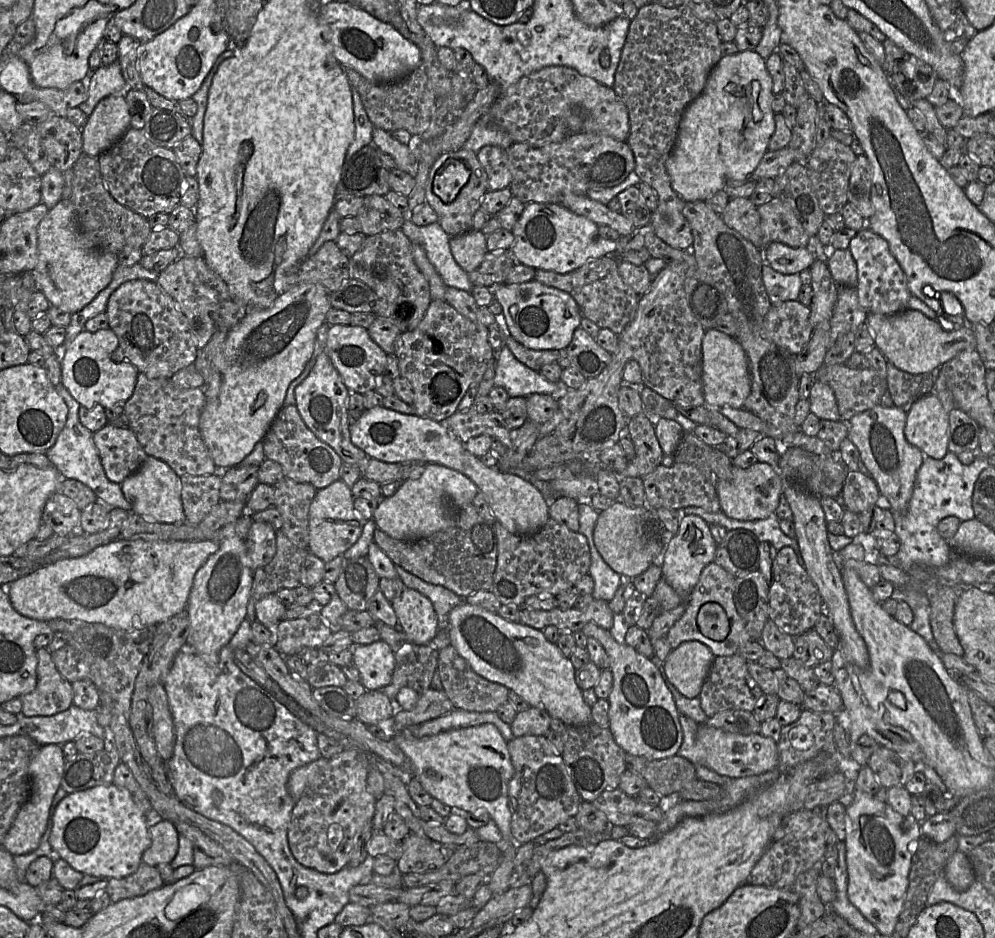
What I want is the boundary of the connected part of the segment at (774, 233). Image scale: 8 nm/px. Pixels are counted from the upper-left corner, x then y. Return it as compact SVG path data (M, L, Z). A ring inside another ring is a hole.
M777 197L758 207L761 227L760 248L762 251L772 242L792 248L807 246L809 235L791 207Z

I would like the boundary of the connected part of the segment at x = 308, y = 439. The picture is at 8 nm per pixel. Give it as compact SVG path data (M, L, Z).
M295 405L282 407L262 439L265 458L281 465L285 478L298 483L313 485L317 490L325 488L340 479L343 464L340 456L329 445L319 440L306 426Z

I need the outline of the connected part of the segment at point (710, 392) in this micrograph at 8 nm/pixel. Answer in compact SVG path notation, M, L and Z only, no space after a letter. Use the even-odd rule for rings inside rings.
M708 329L702 340L702 382L705 404L741 409L751 392L751 380L746 353L734 337Z

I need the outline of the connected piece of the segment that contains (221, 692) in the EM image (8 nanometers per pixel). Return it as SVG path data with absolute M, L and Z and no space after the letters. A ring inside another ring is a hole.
M245 618L239 625L235 635L232 637L230 642L223 647L218 654L211 655L199 655L196 653L178 652L175 656L172 665L170 667L168 675L165 677L162 685L165 689L169 708L172 714L173 727L175 734L174 750L171 758L165 762L167 778L173 788L173 792L176 797L188 806L193 811L201 814L202 816L224 824L244 839L246 839L255 850L267 861L267 863L275 871L277 878L280 882L282 891L283 888L288 888L288 893L291 895L294 902L299 903L300 899L296 897L296 890L299 887L304 887L310 890L310 892L317 892L317 889L321 891L336 893L341 891L349 892L351 888L366 883L374 875L373 864L375 859L368 856L360 865L357 867L345 867L337 873L324 874L314 869L307 868L301 865L291 853L288 845L287 832L289 823L291 820L291 813L296 804L296 801L291 797L287 789L287 782L290 774L297 768L307 765L319 758L321 758L320 751L318 749L317 736L318 733L309 725L302 722L296 716L294 716L285 706L279 703L271 694L263 689L250 677L245 675L234 662L234 650L244 650L246 645L251 641L251 622Z

